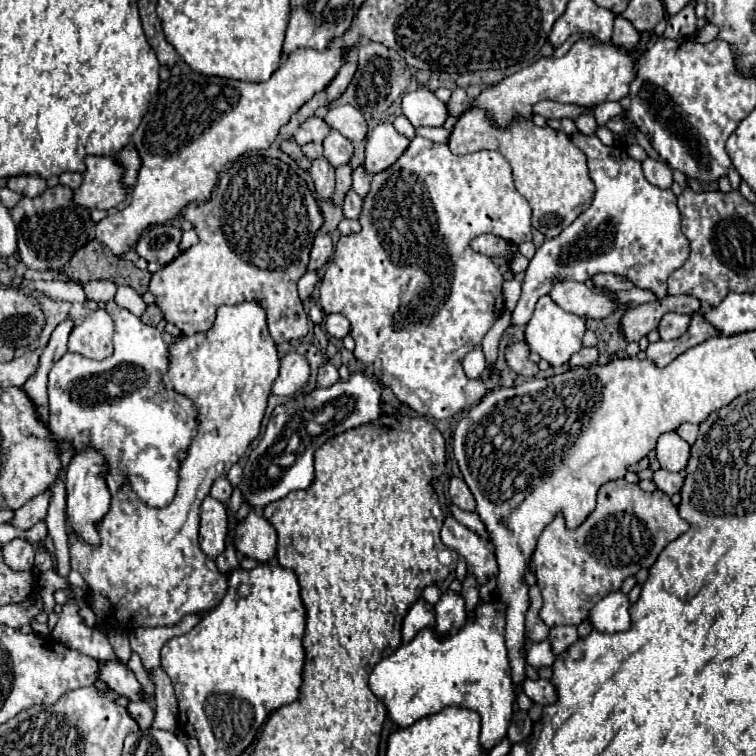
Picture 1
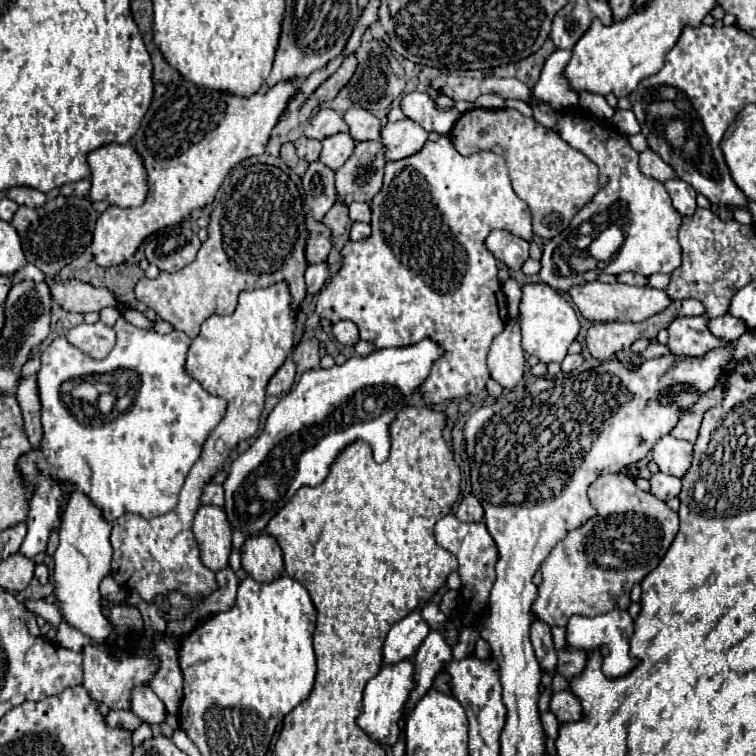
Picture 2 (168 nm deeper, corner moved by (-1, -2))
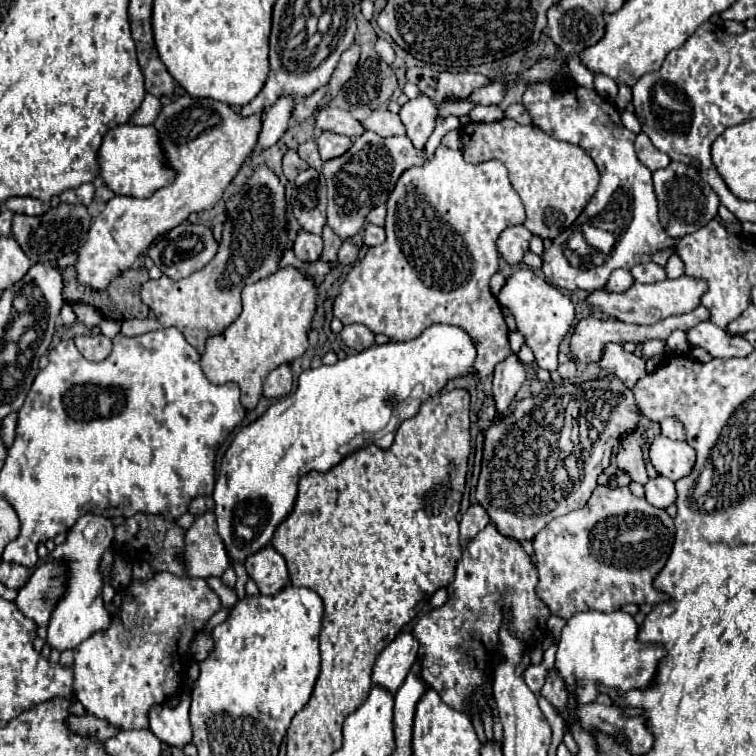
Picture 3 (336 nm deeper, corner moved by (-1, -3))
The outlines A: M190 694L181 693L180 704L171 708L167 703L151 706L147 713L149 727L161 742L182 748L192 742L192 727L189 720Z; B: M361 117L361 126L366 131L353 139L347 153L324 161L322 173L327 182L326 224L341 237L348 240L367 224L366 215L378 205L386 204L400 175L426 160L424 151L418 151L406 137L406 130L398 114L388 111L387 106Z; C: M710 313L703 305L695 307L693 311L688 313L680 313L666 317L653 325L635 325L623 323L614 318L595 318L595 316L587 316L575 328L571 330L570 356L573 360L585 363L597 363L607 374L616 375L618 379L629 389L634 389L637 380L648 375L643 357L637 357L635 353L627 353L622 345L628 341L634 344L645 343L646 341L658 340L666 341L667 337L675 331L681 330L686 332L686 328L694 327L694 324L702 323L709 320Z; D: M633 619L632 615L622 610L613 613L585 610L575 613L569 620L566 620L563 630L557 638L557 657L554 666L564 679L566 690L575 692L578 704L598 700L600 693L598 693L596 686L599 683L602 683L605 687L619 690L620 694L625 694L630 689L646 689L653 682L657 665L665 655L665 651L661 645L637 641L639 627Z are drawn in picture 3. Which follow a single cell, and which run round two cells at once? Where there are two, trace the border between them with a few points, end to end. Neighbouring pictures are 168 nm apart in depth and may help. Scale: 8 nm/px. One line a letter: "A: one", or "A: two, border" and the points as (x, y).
A: one
B: two, border (366, 130), (371, 130), (386, 137), (405, 135)
C: two, border (621, 346), (616, 342), (610, 342), (602, 350), (602, 355), (597, 361), (598, 363)
D: one

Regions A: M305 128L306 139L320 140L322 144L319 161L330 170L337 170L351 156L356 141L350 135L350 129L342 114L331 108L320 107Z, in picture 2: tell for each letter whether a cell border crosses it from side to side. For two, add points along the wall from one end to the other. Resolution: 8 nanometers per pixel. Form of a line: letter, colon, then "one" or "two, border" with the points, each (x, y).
A: two, border (349, 133), (333, 133), (320, 140)

